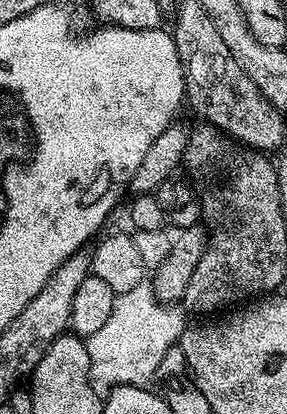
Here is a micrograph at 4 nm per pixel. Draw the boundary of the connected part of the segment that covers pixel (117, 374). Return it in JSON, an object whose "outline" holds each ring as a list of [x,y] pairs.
{"outline":[[[148,282],[117,296],[109,320],[86,340],[90,375],[97,389],[111,390],[122,384],[147,385],[148,376],[150,380],[150,374],[155,373],[157,363],[164,356],[164,349],[173,347],[184,333],[186,321],[183,315],[185,313],[179,307],[161,302]]]}

